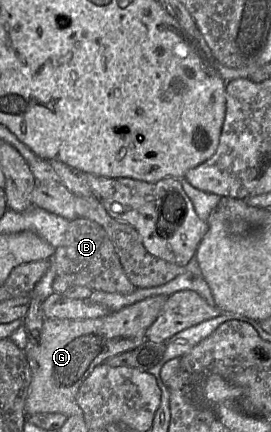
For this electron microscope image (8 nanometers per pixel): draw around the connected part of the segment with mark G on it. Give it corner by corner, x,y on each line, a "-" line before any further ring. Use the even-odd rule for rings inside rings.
165,295
152,296
99,318
46,318
38,341
30,341
28,338
24,349
32,372
32,382
25,403
26,415
83,415
76,401
82,382
97,365
108,358
140,346
147,339
146,331
158,317
167,298

